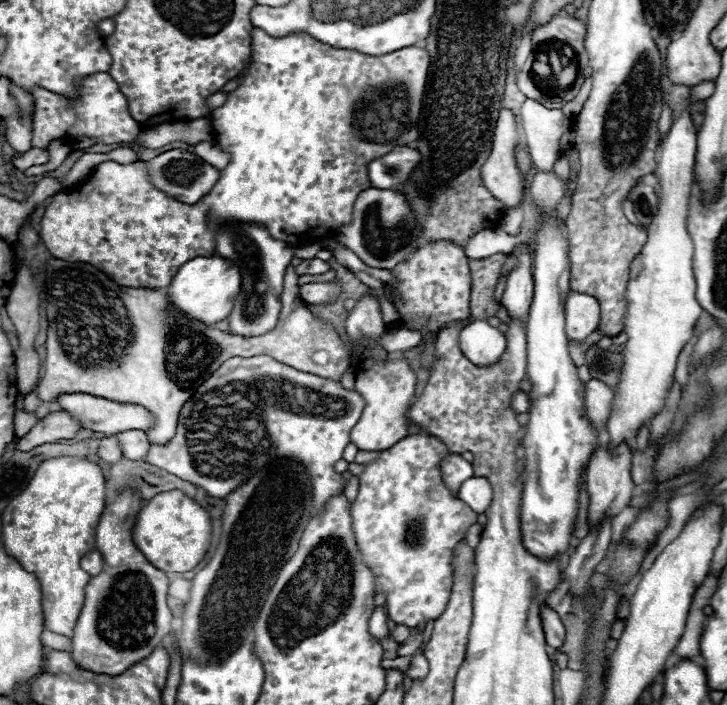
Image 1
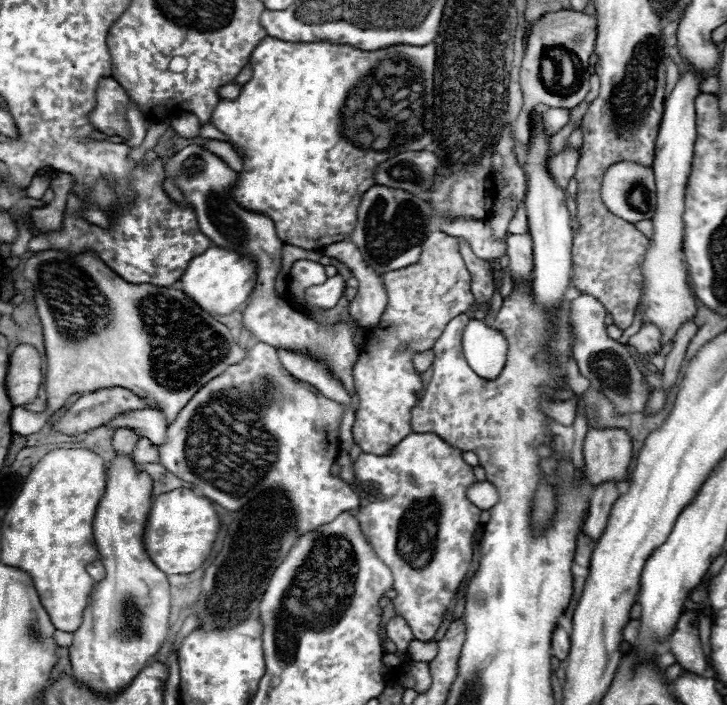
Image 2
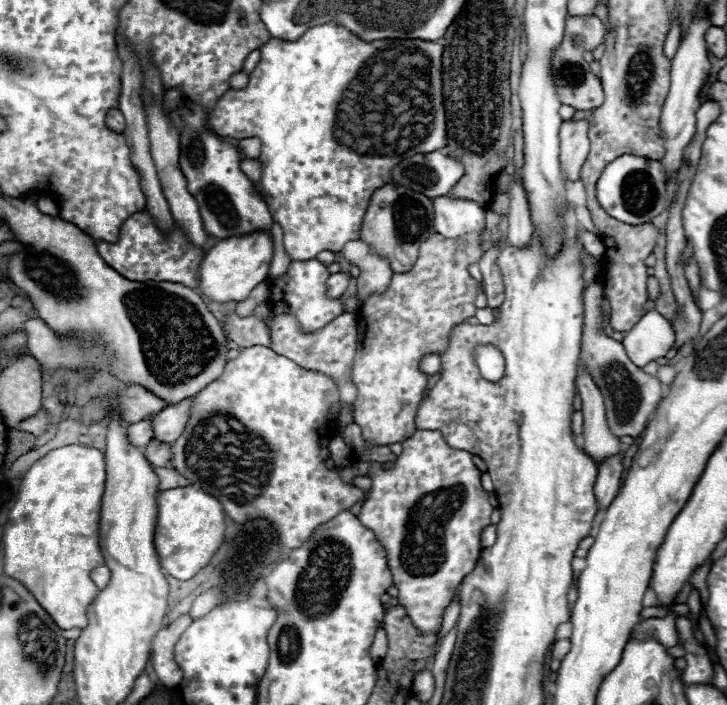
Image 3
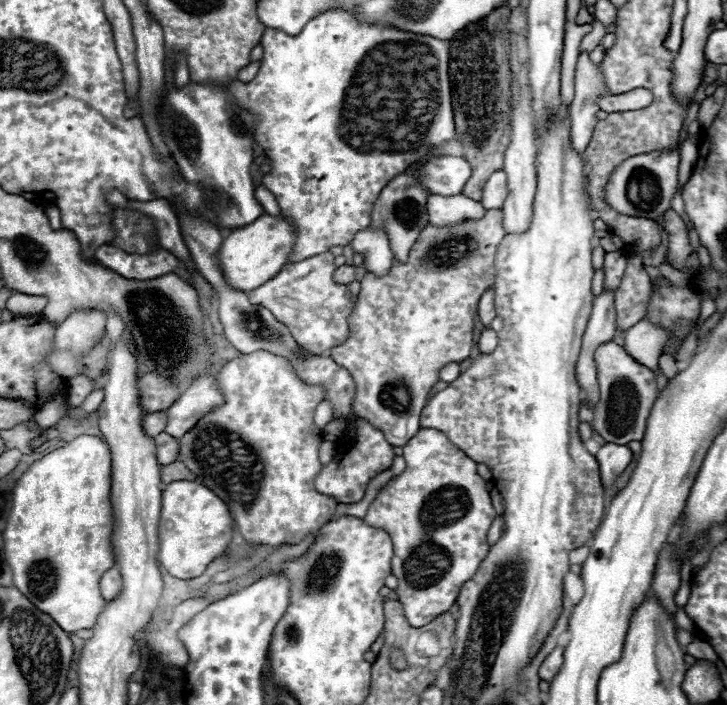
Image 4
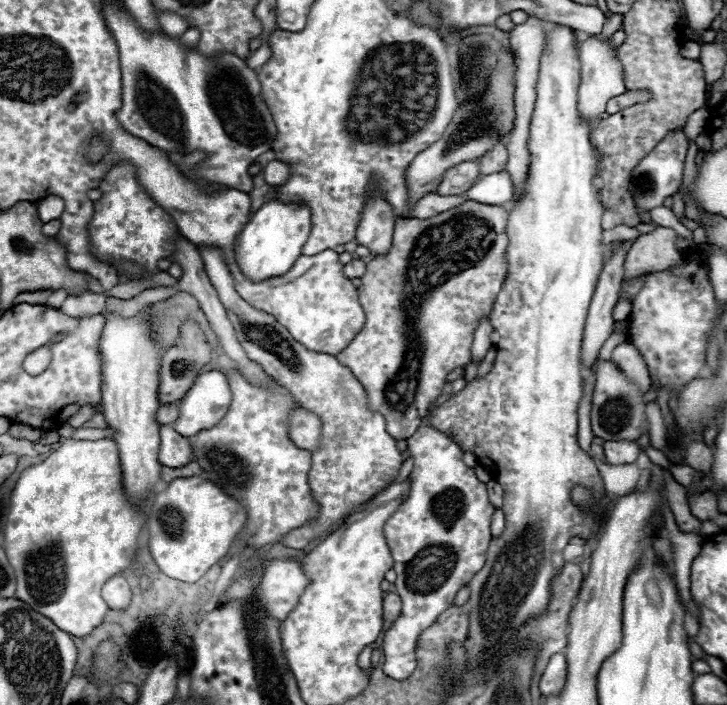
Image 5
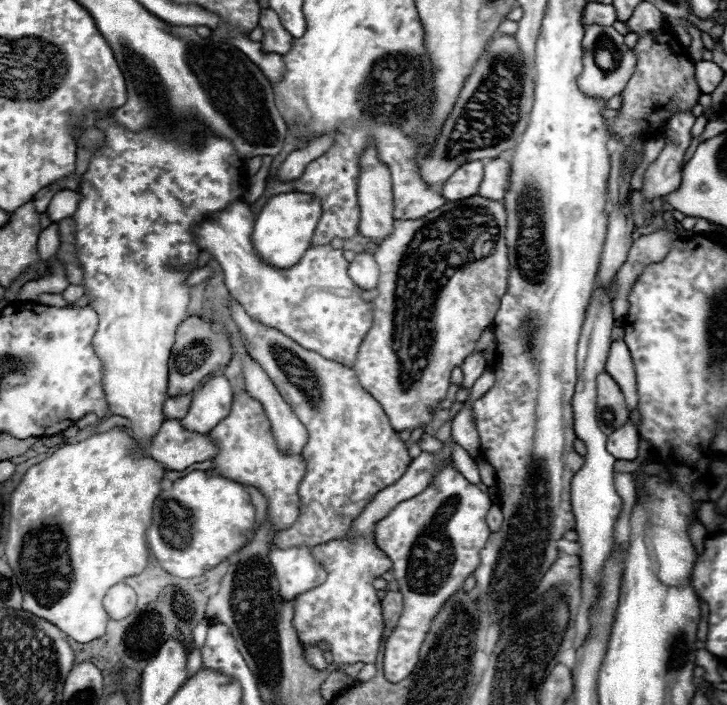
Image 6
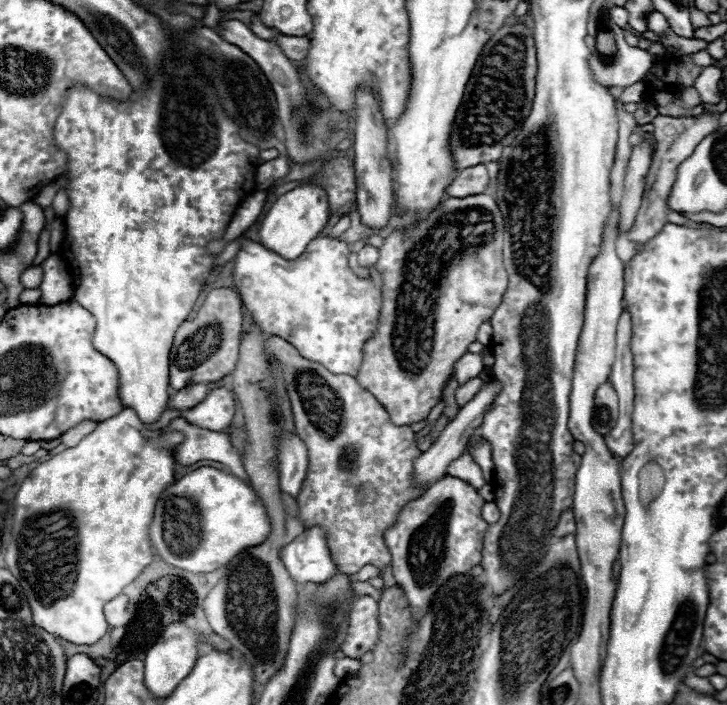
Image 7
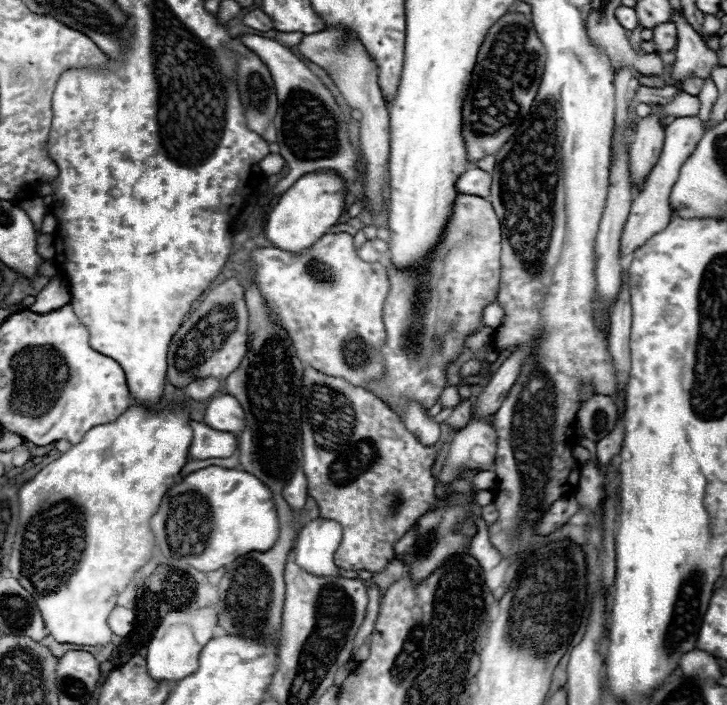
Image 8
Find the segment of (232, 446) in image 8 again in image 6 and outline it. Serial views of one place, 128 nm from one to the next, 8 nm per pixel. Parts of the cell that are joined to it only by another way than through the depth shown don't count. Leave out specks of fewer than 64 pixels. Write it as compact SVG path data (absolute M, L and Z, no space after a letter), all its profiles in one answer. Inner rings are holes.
M164 420L148 452L164 468L180 472L194 462L214 458L216 446L204 434L184 430L178 420ZM248 486L248 492L250 492L250 500L256 508L256 526L254 526L254 532L260 528L260 524L266 520L266 498L252 486Z

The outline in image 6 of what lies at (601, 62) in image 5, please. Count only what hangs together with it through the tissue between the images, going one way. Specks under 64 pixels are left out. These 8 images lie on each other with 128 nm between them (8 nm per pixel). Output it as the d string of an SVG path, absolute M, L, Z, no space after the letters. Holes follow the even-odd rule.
M588 26L584 32L584 40L582 40L582 48L584 48L584 60L582 60L582 72L578 78L578 88L582 94L590 96L590 98L600 98L600 100L608 100L616 94L620 94L628 80L634 74L634 66L636 66L636 58L630 52L630 48L624 44L624 38L620 32L616 32L612 26L604 28L604 26ZM600 38L610 38L616 46L616 50L620 52L620 60L618 66L614 70L602 70L596 62L594 62L594 50Z

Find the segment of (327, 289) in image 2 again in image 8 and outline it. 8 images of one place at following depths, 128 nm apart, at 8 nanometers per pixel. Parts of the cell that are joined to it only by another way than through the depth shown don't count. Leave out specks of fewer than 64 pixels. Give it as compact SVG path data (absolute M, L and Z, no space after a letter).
M374 238L374 240L366 240L366 242L360 246L358 256L360 256L364 262L378 262L378 260L382 260L382 256L386 254L386 250L388 250L388 244L386 244L384 240Z

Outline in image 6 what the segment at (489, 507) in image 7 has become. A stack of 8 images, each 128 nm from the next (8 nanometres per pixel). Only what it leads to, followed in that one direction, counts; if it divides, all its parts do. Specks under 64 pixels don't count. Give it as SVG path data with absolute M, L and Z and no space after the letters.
M494 504L494 506L488 510L486 522L488 522L488 526L490 526L490 530L492 530L492 532L500 530L500 526L502 526L504 518L502 518L502 510L500 510L500 506L498 506L498 504Z

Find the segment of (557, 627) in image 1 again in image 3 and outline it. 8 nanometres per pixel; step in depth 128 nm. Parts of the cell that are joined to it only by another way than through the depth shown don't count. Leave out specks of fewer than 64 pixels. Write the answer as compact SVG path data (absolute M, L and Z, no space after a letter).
M568 638L554 642L554 646L552 646L552 662L550 662L550 668L552 670L558 670L560 668L560 662L566 656L568 650L570 650L570 640Z

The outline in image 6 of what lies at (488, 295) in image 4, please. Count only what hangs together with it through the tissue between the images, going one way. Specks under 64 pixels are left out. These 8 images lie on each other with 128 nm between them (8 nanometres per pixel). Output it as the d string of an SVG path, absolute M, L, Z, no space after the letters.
M474 350L462 364L462 370L464 370L464 382L462 386L466 388L472 388L472 384L476 382L476 378L484 372L486 368L486 360L484 360L484 352L480 350Z

